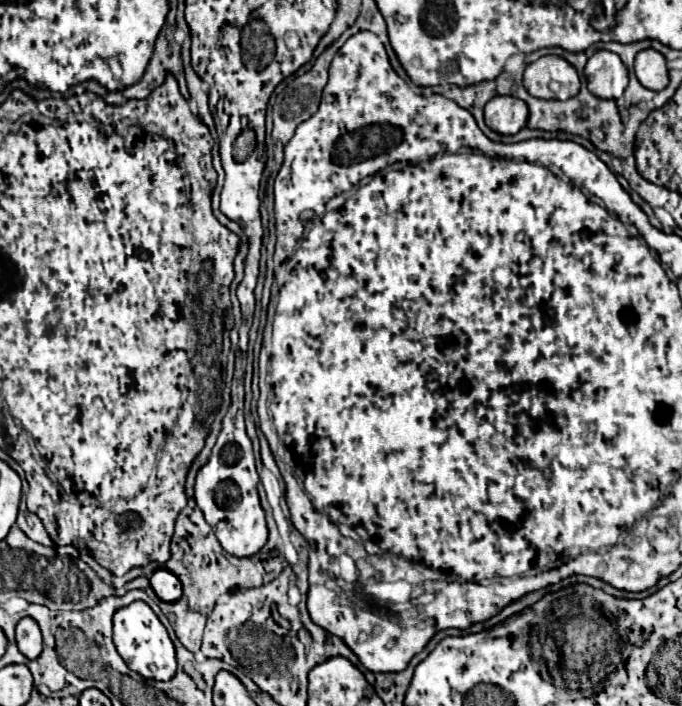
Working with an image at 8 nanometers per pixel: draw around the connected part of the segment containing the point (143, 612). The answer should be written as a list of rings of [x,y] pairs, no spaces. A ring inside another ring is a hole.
[[[133,602],[115,612],[113,642],[125,664],[147,680],[171,680],[177,670],[175,646],[157,614],[145,602]]]

